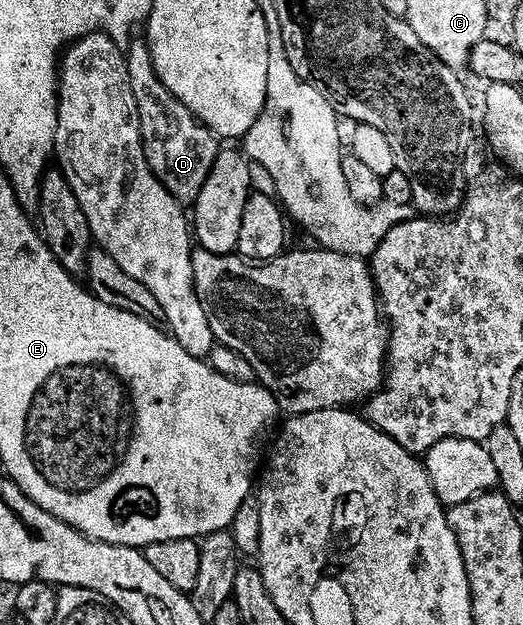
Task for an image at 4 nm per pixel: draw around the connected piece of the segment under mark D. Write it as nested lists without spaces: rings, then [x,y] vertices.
[[[135,38],[129,44],[125,57],[132,93],[138,102],[148,165],[177,203],[193,205],[200,197],[200,189],[204,189],[204,181],[208,181],[208,173],[212,173],[212,165],[216,165],[220,140],[203,123],[198,122],[179,99],[172,97],[164,81],[160,81],[152,61],[150,45],[145,38]]]

